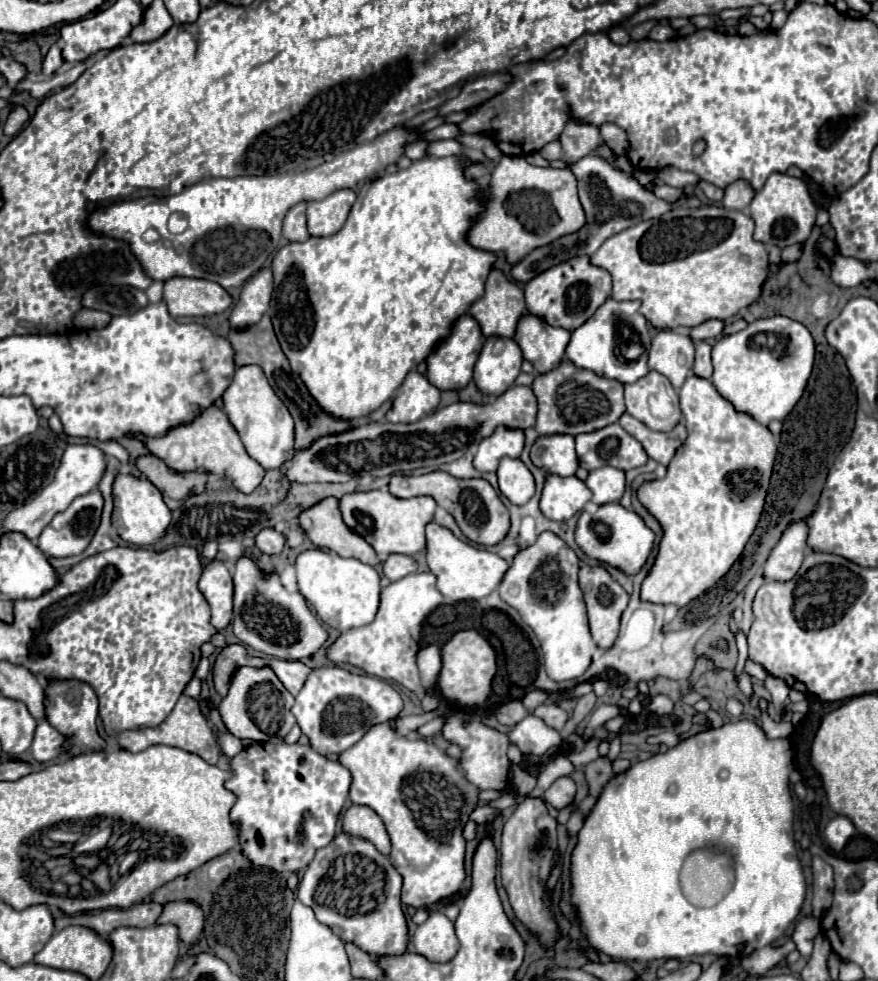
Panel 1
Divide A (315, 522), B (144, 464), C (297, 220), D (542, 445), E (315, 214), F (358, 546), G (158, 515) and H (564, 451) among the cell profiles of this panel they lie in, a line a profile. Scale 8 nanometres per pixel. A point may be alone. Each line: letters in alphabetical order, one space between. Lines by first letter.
A F
B
C
D H
E
G

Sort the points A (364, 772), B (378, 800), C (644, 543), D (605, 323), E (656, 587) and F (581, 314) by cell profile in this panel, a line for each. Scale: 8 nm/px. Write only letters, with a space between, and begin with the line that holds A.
A B
C
D
E
F

